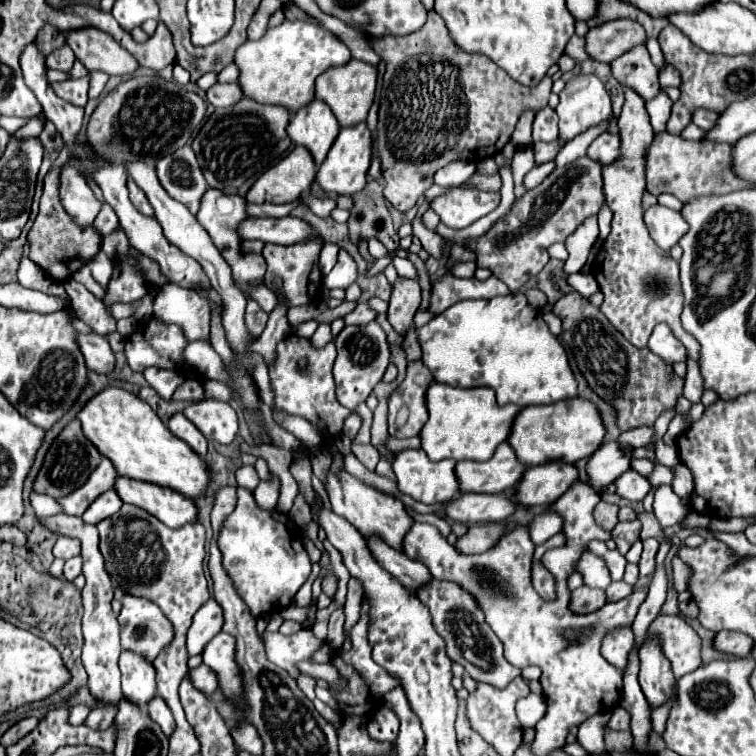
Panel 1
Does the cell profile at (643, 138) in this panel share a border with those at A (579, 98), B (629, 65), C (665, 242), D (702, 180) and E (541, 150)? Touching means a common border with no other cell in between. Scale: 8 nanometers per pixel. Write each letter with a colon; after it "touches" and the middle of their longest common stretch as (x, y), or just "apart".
A: touches (617, 125)
B: touches (635, 91)
C: touches (650, 235)
D: touches (644, 162)
E: apart

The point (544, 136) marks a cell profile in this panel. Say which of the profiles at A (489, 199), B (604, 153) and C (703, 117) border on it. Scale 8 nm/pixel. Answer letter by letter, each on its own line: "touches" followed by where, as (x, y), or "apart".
A: apart
B: apart
C: apart

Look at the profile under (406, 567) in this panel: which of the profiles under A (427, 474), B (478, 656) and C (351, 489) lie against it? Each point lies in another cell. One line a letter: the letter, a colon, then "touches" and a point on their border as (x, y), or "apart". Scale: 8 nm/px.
A: apart
B: touches (423, 586)
C: touches (383, 540)

